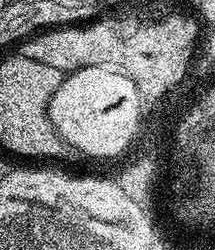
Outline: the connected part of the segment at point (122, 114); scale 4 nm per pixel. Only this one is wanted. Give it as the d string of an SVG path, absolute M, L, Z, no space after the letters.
M86 67L67 74L48 104L48 119L69 150L88 157L116 157L127 154L142 126L136 84L118 71Z

